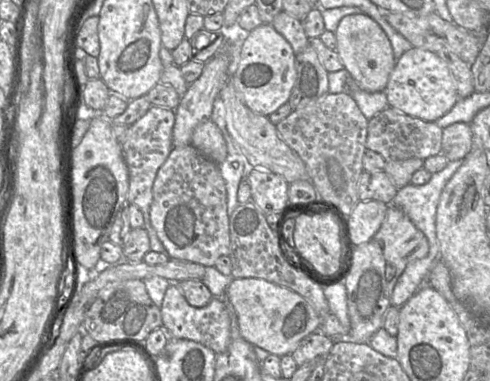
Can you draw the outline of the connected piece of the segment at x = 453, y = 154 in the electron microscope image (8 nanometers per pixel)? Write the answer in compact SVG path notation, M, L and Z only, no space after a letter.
M455 122L442 130L442 154L448 161L465 159L473 148L470 124Z

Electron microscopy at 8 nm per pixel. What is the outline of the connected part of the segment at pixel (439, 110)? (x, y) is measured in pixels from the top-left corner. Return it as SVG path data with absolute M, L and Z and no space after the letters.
M417 47L404 52L396 61L384 92L389 107L427 122L444 116L459 99L447 64L436 53Z

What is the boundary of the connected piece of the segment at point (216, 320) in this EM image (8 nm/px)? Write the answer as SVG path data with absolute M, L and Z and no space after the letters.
M179 283L167 288L160 307L163 326L170 339L187 339L198 342L215 354L224 352L230 343L230 317L223 299L213 297L204 307L193 307L185 299Z

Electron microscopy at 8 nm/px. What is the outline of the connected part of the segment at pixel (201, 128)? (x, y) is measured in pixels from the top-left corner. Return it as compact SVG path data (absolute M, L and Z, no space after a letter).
M211 119L195 127L191 145L216 164L222 163L227 156L226 141L219 127Z

